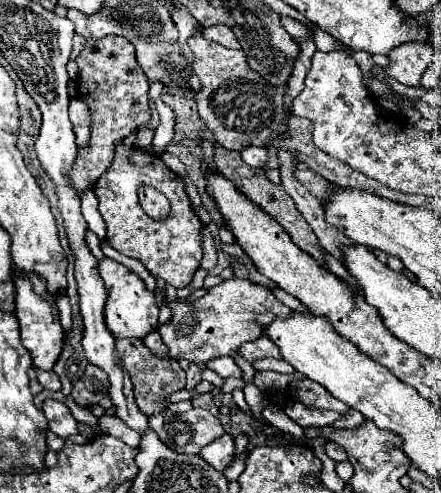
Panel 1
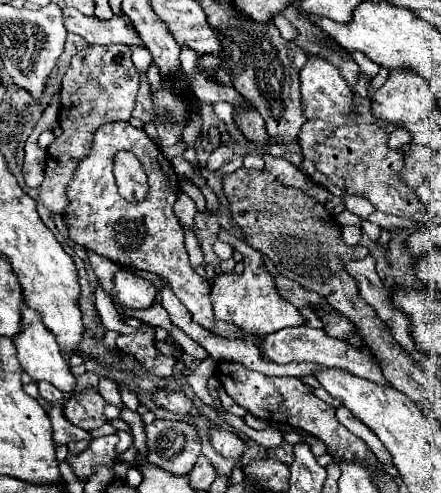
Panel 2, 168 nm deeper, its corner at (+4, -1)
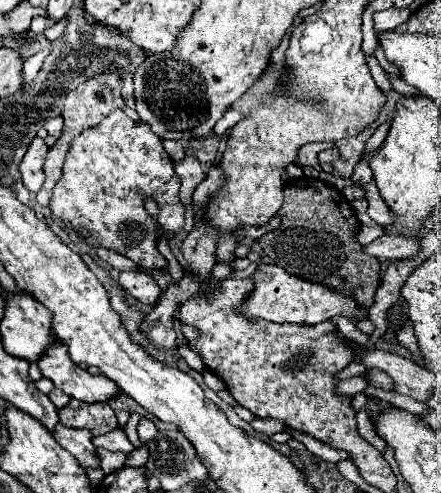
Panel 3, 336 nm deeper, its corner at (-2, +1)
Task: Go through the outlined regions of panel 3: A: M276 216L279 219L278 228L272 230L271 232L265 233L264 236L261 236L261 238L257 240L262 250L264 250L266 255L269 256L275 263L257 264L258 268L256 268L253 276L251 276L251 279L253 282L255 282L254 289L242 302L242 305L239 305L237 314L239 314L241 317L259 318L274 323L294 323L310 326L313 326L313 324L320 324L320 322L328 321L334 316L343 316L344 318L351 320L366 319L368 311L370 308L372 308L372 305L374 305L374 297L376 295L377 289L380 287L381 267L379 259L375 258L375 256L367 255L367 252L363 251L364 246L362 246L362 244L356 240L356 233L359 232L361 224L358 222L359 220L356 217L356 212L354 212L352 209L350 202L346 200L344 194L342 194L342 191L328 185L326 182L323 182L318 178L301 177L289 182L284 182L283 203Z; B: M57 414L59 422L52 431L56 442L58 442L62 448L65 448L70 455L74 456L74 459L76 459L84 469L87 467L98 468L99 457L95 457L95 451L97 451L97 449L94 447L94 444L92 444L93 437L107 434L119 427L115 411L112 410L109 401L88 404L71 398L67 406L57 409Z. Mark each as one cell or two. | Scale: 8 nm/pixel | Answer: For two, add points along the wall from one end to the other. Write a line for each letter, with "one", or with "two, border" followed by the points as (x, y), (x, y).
A: two, border (274, 263), (294, 275), (350, 296), (367, 312)
B: two, border (59, 421), (68, 427), (87, 430), (93, 436)

